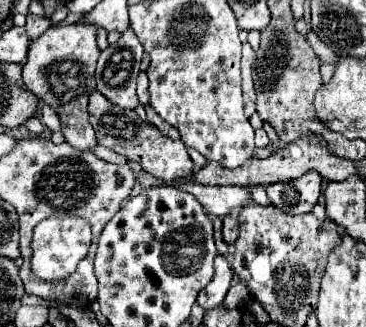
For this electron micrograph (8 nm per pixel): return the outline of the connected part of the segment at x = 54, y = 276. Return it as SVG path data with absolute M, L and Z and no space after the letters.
M49 217L35 227L31 249L31 269L39 279L47 281L61 281L67 279L79 265L83 257L87 257L91 245L91 225L77 217Z

